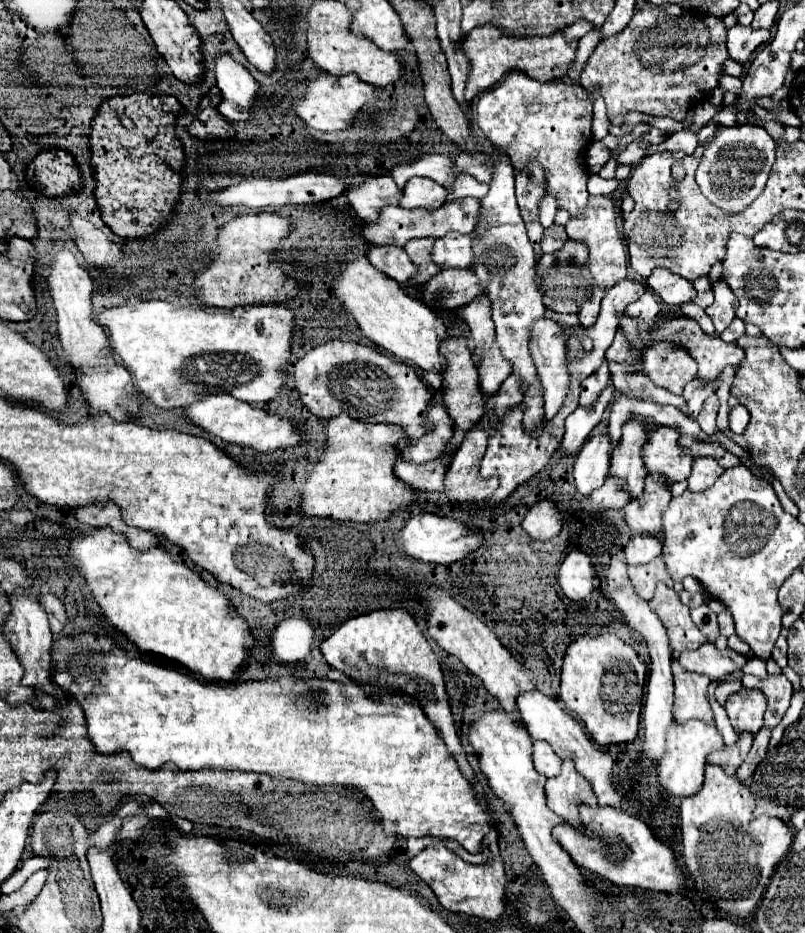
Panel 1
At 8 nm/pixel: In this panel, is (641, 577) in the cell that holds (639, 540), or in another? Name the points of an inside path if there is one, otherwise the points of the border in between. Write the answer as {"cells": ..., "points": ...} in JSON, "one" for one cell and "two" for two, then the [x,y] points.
{"cells":"two","points":[[627,566],[650,563],[650,561],[653,561],[655,558],[662,556]]}

